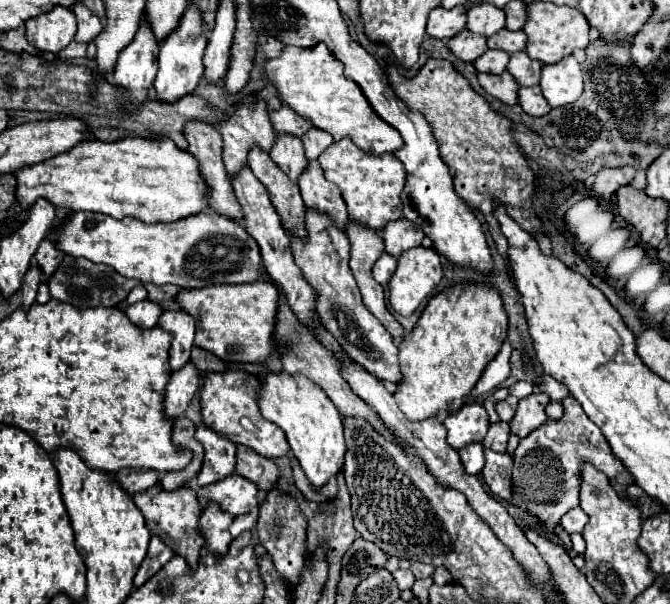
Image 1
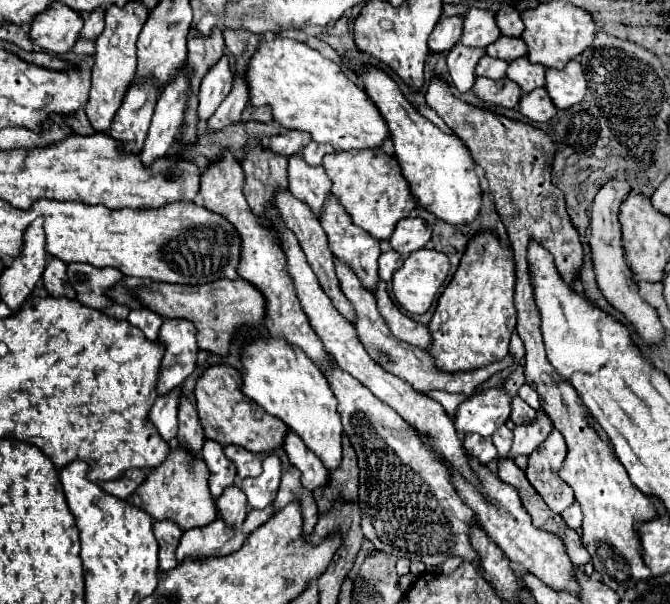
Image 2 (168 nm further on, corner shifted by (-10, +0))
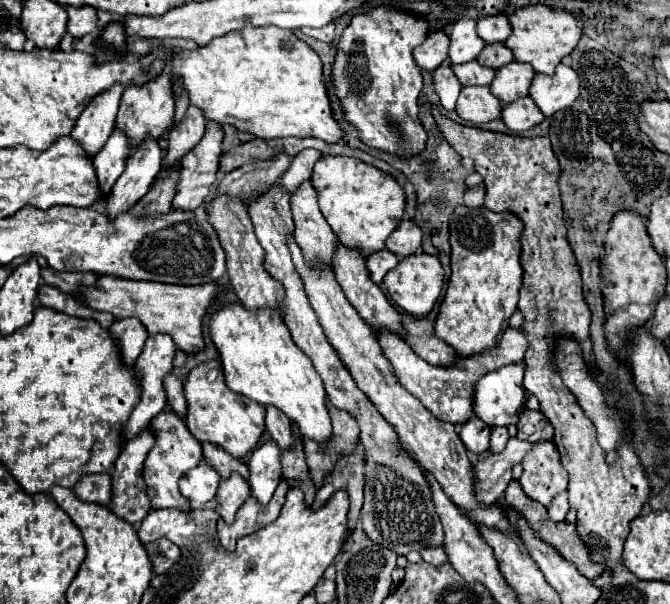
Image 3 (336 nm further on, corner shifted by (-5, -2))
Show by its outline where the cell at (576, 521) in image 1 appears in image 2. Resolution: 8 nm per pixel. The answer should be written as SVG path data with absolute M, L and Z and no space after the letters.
M573 503L571 507L567 507L563 513L561 513L563 521L571 527L571 529L579 529L581 527L581 509L577 503Z

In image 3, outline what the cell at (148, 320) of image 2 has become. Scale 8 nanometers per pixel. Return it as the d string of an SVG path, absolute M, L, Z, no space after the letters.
M128 317L128 319L114 321L110 331L118 339L118 347L120 347L120 355L124 359L124 363L134 365L134 359L138 359L144 343L148 339L146 327L138 319Z

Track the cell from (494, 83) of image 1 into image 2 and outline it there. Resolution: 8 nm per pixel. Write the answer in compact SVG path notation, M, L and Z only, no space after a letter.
M477 77L473 85L475 97L479 97L487 105L499 105L505 109L515 109L521 99L521 89L507 77L493 81L487 77Z

